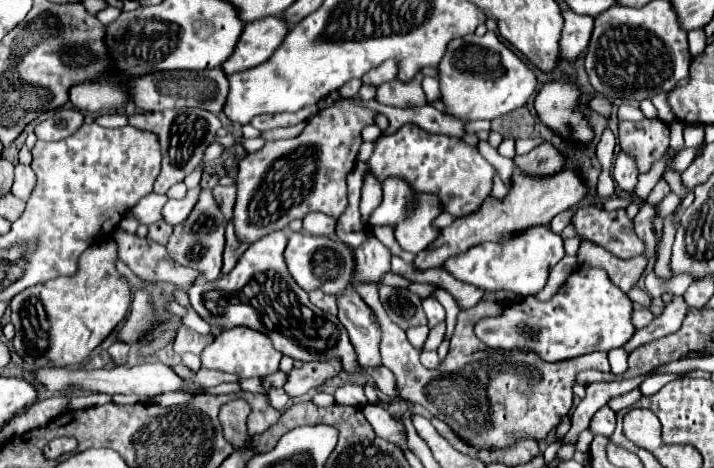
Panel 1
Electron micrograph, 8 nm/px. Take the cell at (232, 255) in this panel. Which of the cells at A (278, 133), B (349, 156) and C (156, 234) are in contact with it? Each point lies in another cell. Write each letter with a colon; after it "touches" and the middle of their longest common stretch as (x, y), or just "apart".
A: apart
B: touches (235, 235)
C: apart

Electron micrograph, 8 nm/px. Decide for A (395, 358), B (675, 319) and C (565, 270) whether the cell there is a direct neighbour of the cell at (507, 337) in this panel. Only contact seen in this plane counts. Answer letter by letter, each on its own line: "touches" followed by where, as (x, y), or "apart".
A: touches (525, 348)
B: touches (629, 338)
C: touches (557, 290)

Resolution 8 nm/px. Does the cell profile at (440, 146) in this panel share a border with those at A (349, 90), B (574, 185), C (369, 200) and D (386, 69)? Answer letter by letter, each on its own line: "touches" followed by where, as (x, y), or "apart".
A: apart
B: touches (474, 211)
C: touches (374, 177)
D: apart

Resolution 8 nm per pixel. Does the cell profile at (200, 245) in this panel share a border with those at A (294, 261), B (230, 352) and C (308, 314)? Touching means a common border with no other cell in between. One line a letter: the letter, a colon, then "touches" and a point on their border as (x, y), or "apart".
A: apart
B: apart
C: touches (208, 280)

